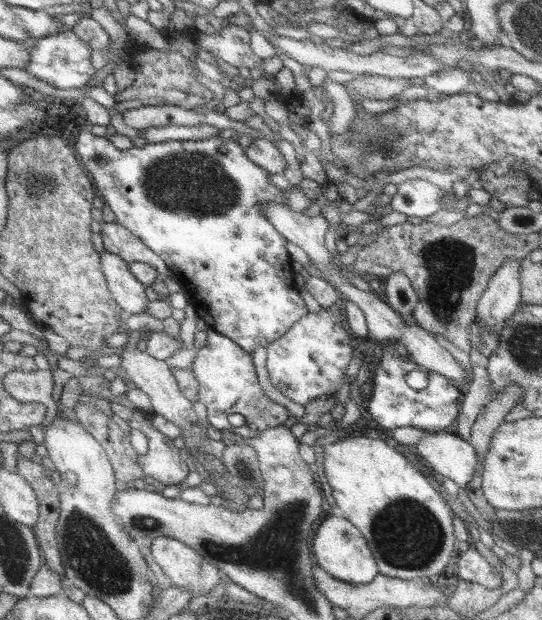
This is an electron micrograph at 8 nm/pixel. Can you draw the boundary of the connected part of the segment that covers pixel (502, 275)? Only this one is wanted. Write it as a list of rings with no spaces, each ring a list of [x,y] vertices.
[[[511,258],[490,277],[480,295],[477,320],[485,330],[498,331],[521,305],[519,262]]]

